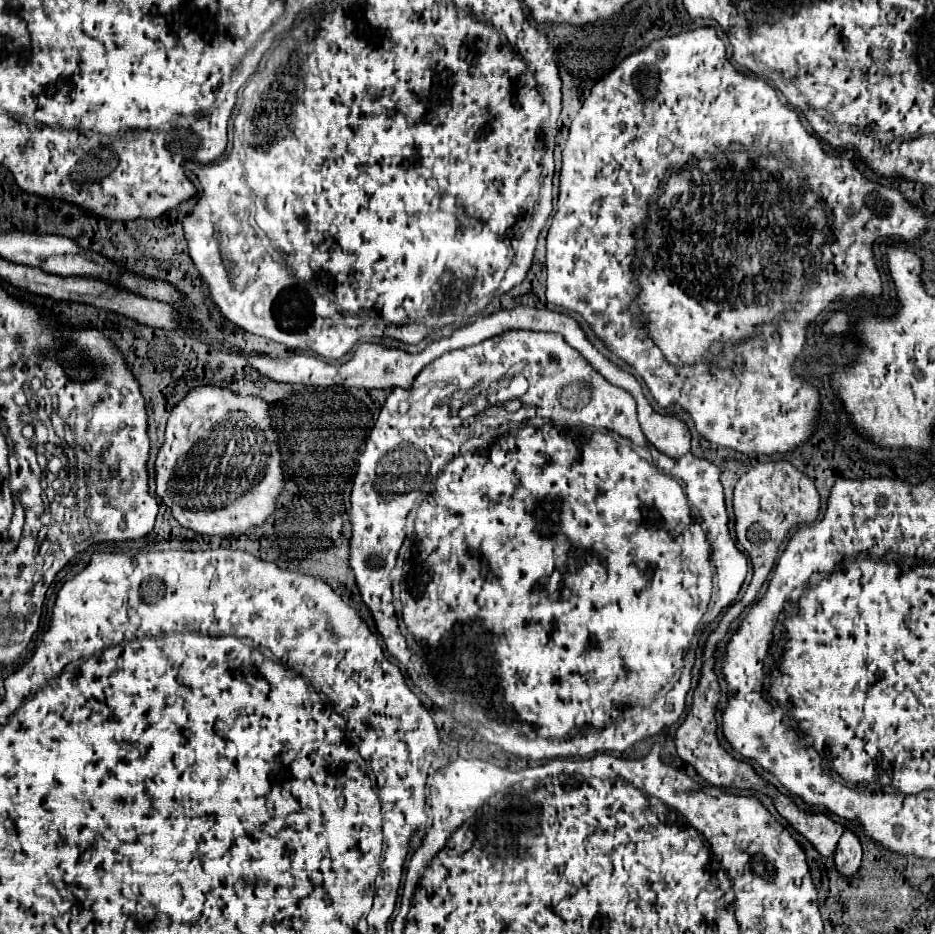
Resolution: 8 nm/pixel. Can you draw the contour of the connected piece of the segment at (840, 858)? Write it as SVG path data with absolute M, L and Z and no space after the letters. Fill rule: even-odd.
M853 831L843 833L833 861L835 861L835 869L839 871L839 875L843 877L857 875L861 867L861 843Z

